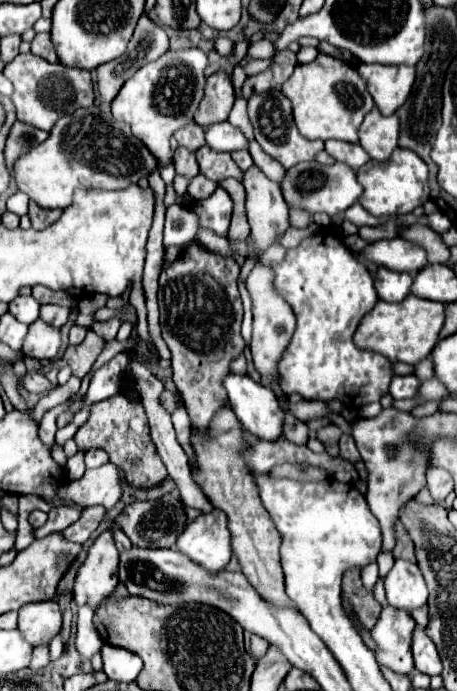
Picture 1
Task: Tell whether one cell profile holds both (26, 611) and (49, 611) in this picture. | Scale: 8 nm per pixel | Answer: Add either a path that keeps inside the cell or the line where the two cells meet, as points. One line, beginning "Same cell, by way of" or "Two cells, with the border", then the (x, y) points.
Same cell, by way of (37, 611)

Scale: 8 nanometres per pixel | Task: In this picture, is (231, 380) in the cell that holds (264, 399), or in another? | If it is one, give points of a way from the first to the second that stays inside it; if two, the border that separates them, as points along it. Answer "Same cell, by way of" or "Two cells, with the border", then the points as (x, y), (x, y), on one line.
Same cell, by way of (246, 402)

